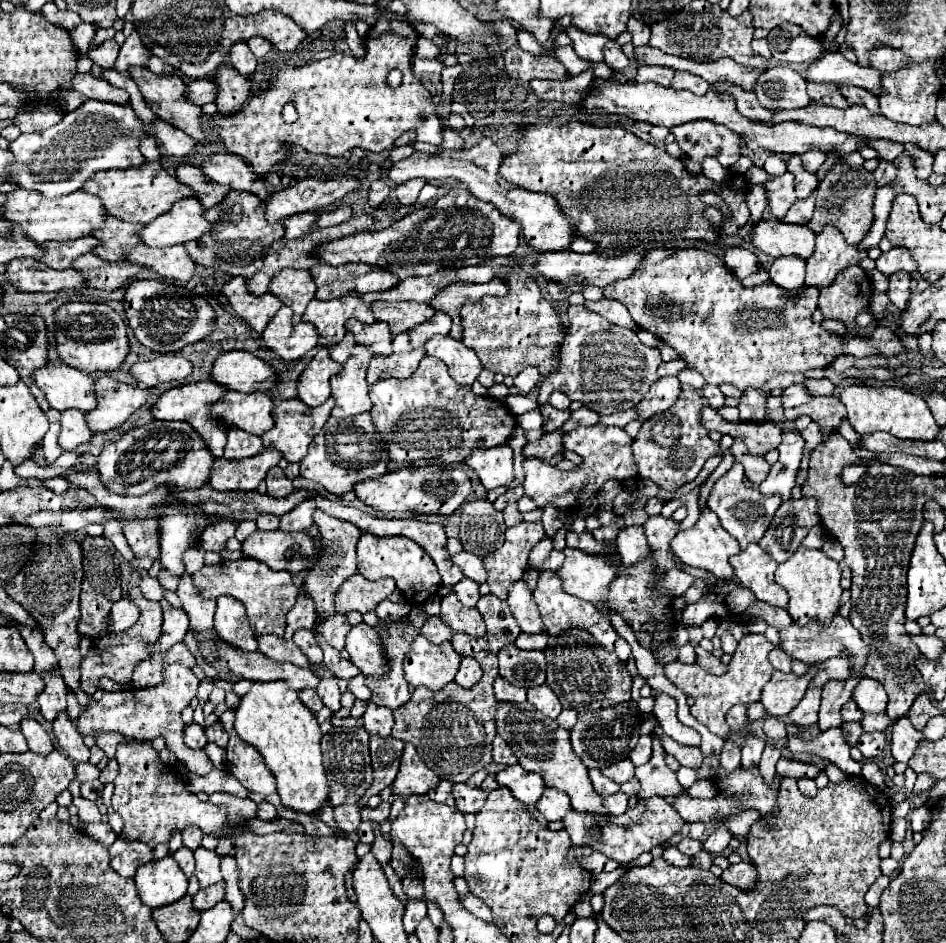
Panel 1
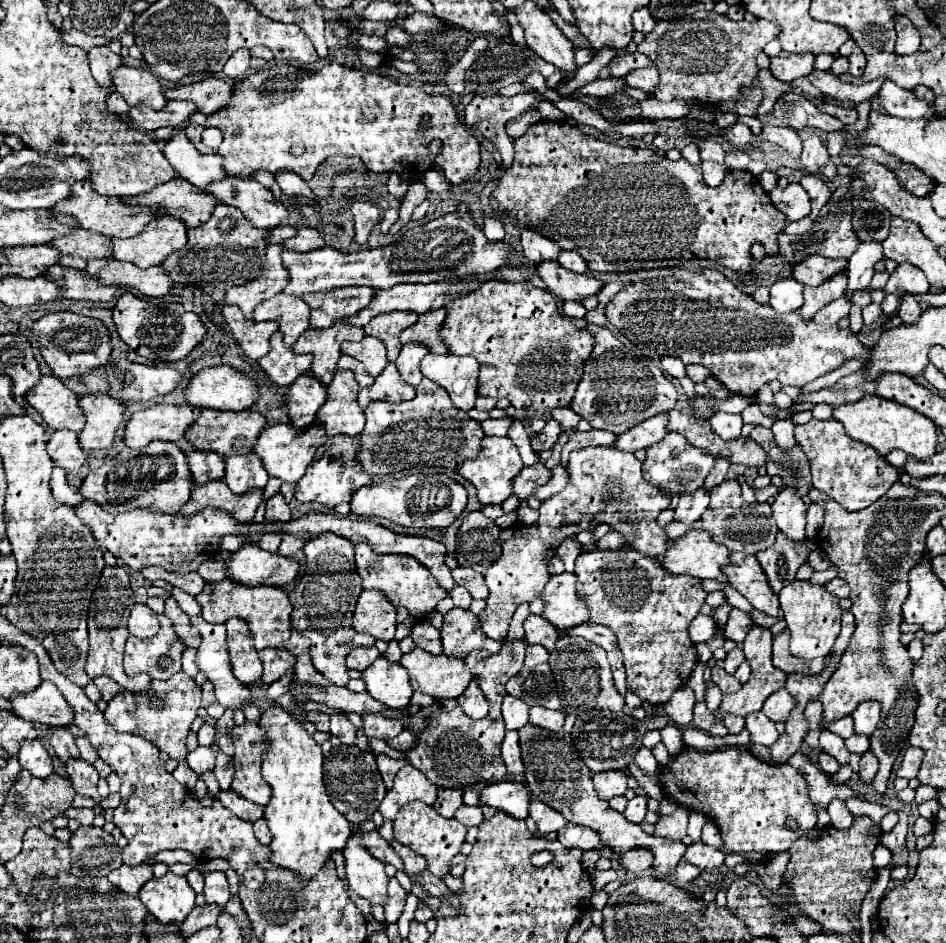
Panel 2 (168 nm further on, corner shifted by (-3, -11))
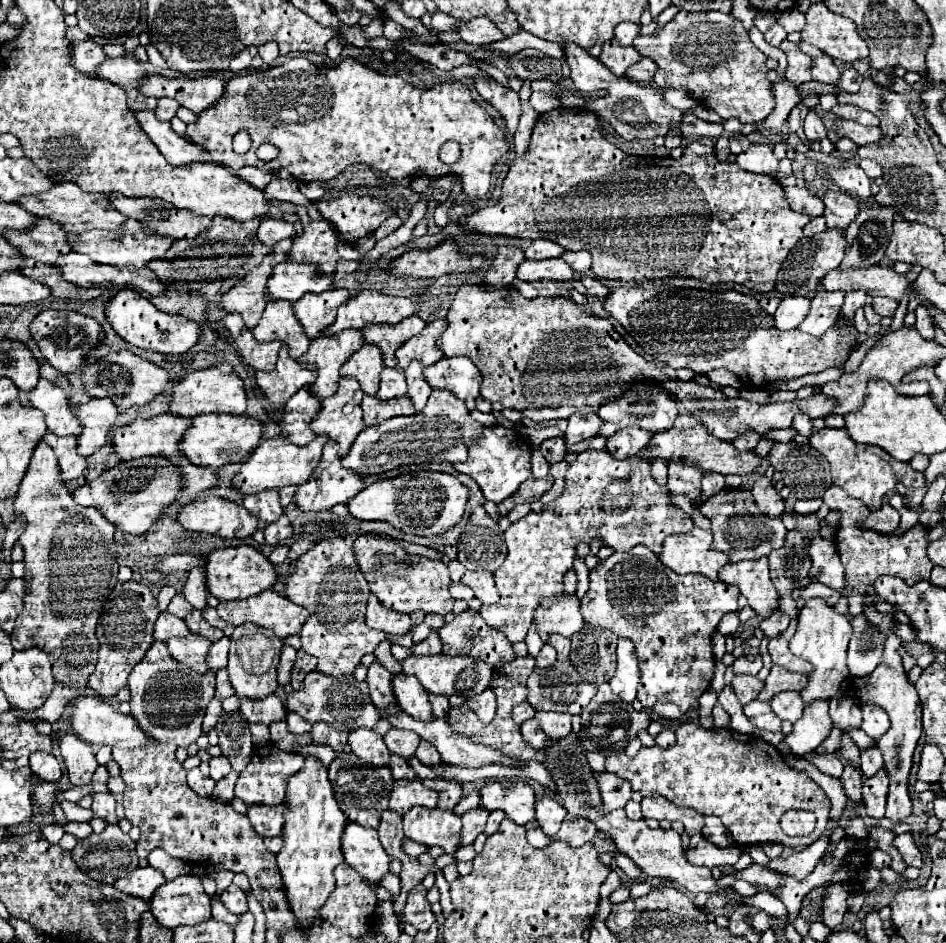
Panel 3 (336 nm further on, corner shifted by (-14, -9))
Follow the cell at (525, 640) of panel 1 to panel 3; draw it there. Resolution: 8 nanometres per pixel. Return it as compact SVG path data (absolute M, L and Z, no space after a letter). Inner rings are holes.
M546 643L546 645L540 649L538 657L536 657L536 667L550 667L550 665L554 665L554 661L556 661L556 651L554 651L552 645Z

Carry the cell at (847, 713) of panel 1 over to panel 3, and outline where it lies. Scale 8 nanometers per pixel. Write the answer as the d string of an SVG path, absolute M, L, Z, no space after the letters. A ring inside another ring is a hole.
M842 693L830 701L830 717L834 725L838 725L842 731L856 729L862 723L862 709L858 705L858 699Z

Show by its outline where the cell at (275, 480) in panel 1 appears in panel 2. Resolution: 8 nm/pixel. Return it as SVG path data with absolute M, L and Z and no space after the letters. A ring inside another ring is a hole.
M275 493L267 503L265 503L265 521L289 521L291 519L291 509L281 497L281 493Z

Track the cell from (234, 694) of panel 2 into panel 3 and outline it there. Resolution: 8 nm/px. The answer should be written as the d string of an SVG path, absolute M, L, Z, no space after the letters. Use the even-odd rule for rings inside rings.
M268 695L266 699L240 699L240 713L250 723L264 723L264 725L270 725L272 721L286 717L284 705L276 695Z

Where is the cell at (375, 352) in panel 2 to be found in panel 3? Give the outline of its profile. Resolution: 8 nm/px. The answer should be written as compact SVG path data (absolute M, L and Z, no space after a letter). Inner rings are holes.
M364 343L364 347L358 349L354 355L350 355L350 359L344 363L340 375L358 379L364 393L376 395L382 369L384 369L382 351L378 351L378 347L374 345Z

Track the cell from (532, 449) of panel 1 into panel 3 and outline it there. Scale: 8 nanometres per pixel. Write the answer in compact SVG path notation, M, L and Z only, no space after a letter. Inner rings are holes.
M546 475L544 479L534 479L534 477L526 479L526 483L522 483L522 487L520 487L510 499L506 499L506 501L502 501L502 503L498 505L498 511L500 511L502 515L506 515L514 505L540 501L540 497L552 487L552 483L554 483L554 479L552 479L550 475Z

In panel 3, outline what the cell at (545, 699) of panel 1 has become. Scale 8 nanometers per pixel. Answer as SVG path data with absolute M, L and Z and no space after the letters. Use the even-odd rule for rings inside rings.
M538 711L536 721L540 723L542 731L552 737L560 739L570 733L572 729L572 715L570 713L556 713L556 711Z

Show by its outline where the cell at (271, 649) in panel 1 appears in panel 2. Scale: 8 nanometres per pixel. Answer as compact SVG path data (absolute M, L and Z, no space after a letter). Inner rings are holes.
M267 647L263 651L259 651L259 657L263 661L263 681L269 685L273 681L277 681L287 667L293 667L295 661L291 661L291 655L287 655L287 649L273 649Z

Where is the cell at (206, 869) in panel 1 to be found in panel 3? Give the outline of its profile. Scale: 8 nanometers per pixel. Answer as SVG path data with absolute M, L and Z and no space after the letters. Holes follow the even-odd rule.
M230 885L222 895L222 903L224 903L224 907L230 911L230 913L234 913L234 915L238 915L238 913L244 913L244 911L248 911L248 903L246 903L246 895L244 895L244 891L242 889L238 889L238 887L234 887L234 885Z

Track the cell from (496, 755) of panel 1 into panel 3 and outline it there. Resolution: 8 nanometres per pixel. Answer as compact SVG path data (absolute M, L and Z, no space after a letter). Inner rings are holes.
M530 719L530 721L522 723L520 731L522 731L524 741L526 741L530 747L534 747L534 749L542 749L542 747L544 747L546 735L544 735L544 731L540 729L540 725L536 723L536 719Z

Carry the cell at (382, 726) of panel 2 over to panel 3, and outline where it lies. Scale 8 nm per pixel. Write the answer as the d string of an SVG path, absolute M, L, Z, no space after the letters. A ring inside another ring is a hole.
M392 727L392 729L384 735L386 747L388 747L392 753L404 757L404 759L410 759L410 757L414 755L414 749L416 749L418 741L420 741L420 737L418 737L414 731L396 729L396 727Z

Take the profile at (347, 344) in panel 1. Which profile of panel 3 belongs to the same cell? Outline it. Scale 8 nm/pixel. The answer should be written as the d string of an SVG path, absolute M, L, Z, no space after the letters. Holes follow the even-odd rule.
M384 367L382 375L380 375L380 389L378 389L378 397L380 399L392 399L392 397L400 397L406 393L406 379L404 373L398 369L390 369Z

